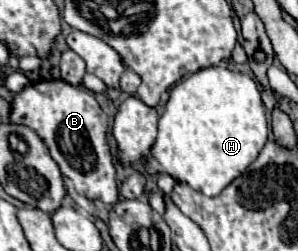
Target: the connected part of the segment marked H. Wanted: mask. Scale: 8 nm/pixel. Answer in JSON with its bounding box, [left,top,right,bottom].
[147,60,269,196]

